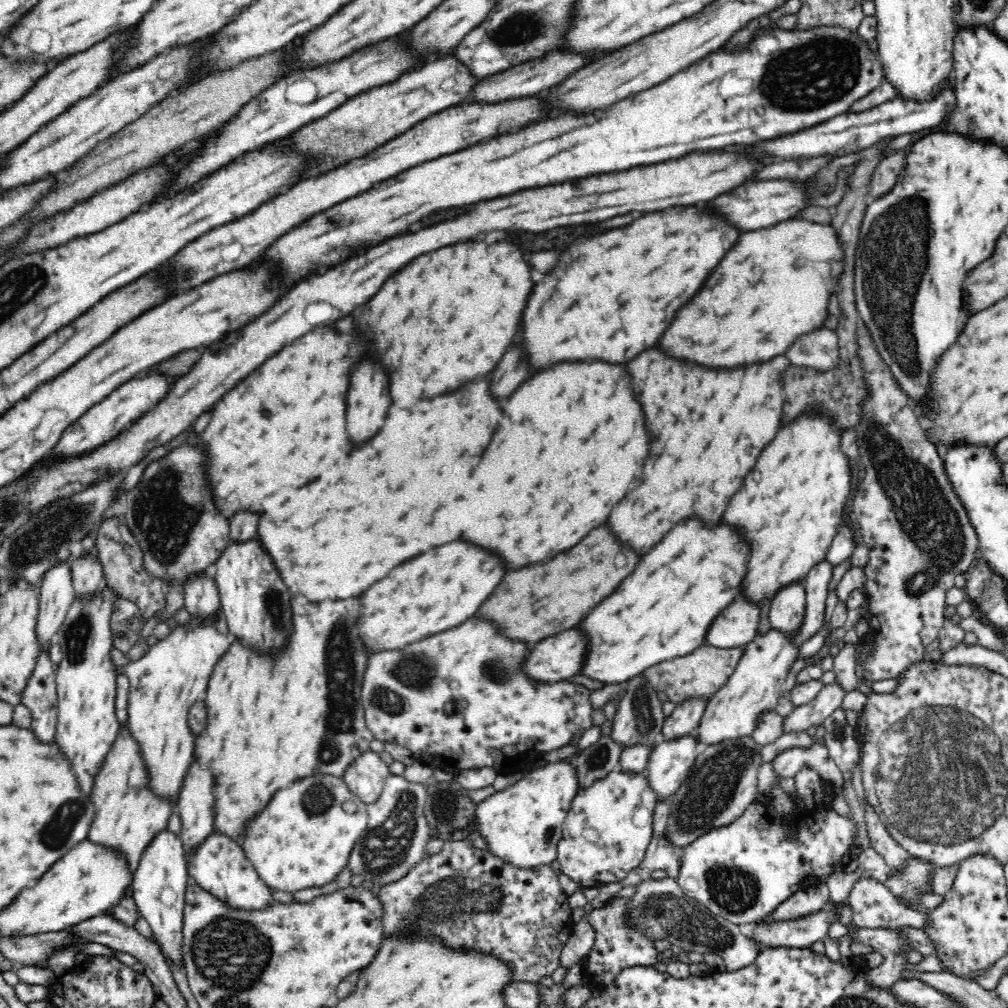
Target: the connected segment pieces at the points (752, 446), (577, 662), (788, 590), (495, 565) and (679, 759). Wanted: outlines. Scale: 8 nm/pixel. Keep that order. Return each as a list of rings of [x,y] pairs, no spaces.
[[[646,350],[628,364],[632,390],[646,416],[654,458],[646,458],[646,468],[638,472],[638,480],[630,484],[630,492],[608,518],[614,536],[624,546],[638,550],[636,554],[644,556],[648,554],[646,550],[652,550],[664,538],[662,534],[668,534],[678,522],[690,516],[704,518],[702,522],[706,526],[714,526],[720,520],[726,504],[740,490],[744,474],[754,468],[758,454],[774,440],[781,428],[785,401],[781,378],[786,368],[792,368],[792,363],[785,354],[766,364],[752,364],[738,370],[706,370],[672,360],[658,350]]]
[[[570,628],[550,640],[533,644],[523,662],[523,671],[537,682],[571,680],[581,672],[587,642],[583,630]]]
[[[794,582],[790,586],[780,588],[772,596],[769,622],[772,628],[783,632],[785,636],[794,636],[802,622],[806,610],[805,587],[803,582]]]
[[[450,542],[432,552],[416,556],[380,582],[372,584],[360,598],[358,632],[366,650],[402,650],[404,646],[456,628],[476,614],[482,602],[500,584],[506,568],[490,552],[466,542]]]
[[[694,734],[683,736],[683,738],[678,738],[677,740],[664,740],[652,749],[646,772],[648,785],[654,791],[657,802],[670,799],[680,789],[680,786],[688,777],[690,768],[694,766],[700,751],[701,747],[696,743],[696,736]]]

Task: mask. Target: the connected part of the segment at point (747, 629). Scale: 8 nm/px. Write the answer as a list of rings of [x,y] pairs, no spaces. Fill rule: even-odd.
[[[738,596],[711,620],[705,642],[716,648],[738,648],[756,638],[760,622],[760,604]]]

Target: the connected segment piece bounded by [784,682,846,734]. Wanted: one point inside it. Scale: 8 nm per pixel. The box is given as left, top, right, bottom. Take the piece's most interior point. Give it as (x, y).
(815, 713)

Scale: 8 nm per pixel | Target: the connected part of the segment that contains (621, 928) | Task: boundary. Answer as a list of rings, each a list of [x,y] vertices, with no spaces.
[[[614,897],[602,908],[593,909],[584,920],[590,923],[595,932],[595,941],[588,951],[585,962],[586,982],[594,981],[601,988],[608,987],[613,980],[628,966],[646,965],[653,966],[661,959],[660,953],[654,946],[654,940],[642,936],[627,922],[627,898]]]

